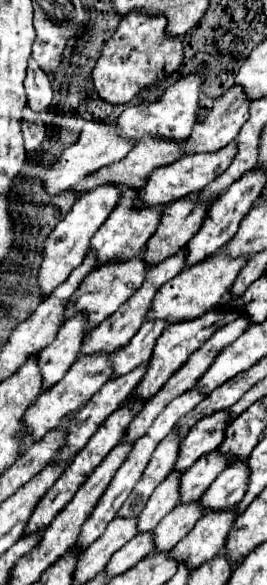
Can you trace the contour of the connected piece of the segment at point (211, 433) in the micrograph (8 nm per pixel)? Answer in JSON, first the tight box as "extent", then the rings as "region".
{"extent":[173,412,229,472],"region":[[[219,412],[219,416],[209,416],[209,420],[201,420],[201,424],[197,424],[197,428],[193,428],[193,432],[189,432],[189,436],[181,440],[179,456],[175,460],[173,470],[185,472],[201,456],[207,456],[209,452],[213,452],[221,444],[227,424],[229,424],[227,412]]]}

